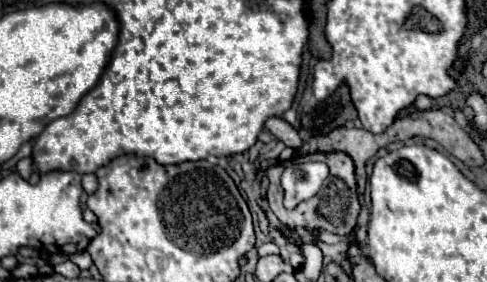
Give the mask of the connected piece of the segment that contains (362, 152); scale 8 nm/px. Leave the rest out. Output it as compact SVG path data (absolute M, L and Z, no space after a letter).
M346 127L334 129L330 135L326 135L326 145L332 145L332 151L342 151L352 157L356 165L356 179L358 179L360 193L364 191L364 185L366 185L366 161L378 153L378 137L382 135L372 135L372 133L366 133L364 129L346 129Z

